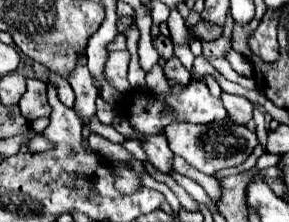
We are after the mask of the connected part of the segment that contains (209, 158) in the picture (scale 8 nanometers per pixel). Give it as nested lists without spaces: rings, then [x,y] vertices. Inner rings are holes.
[[[229,116],[216,122],[219,124],[209,124],[209,126],[189,122],[173,122],[173,126],[169,126],[169,130],[165,130],[167,140],[169,140],[169,148],[173,150],[173,154],[183,156],[193,168],[197,168],[199,172],[209,174],[209,176],[213,176],[221,168],[239,166],[241,162],[247,160],[247,156],[259,144],[257,134],[249,132],[245,124],[239,124]]]

